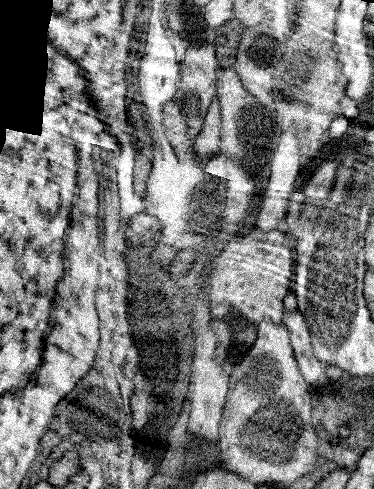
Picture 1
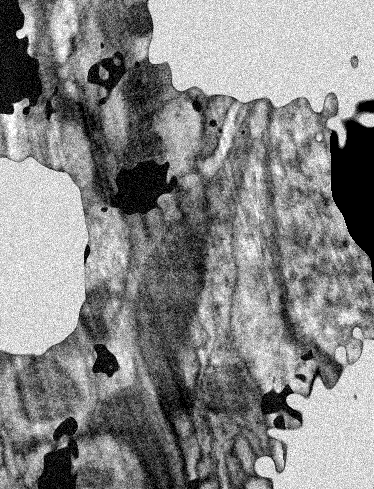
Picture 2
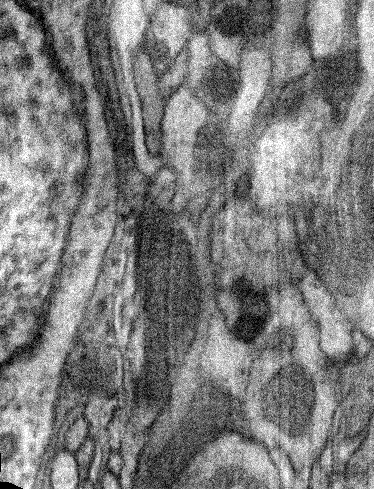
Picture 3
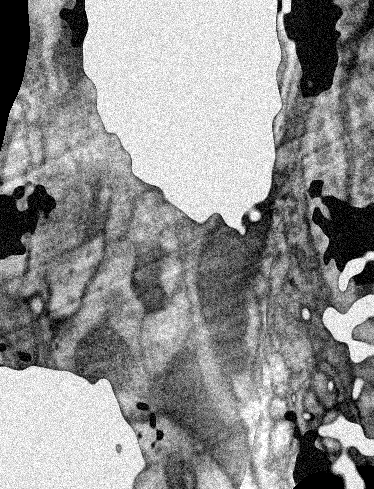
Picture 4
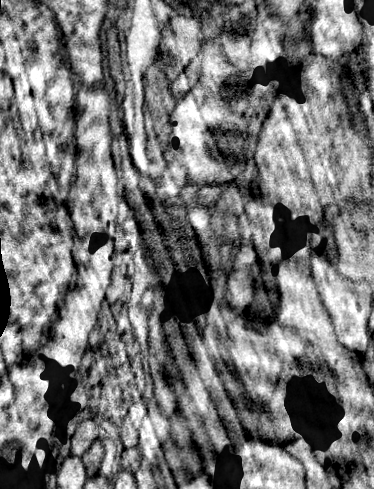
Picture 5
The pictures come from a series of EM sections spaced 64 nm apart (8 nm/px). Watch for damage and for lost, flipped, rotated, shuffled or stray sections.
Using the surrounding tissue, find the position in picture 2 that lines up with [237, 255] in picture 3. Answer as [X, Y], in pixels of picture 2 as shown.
[105, 258]

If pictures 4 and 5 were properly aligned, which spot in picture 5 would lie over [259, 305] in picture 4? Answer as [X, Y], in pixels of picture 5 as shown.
[149, 321]

